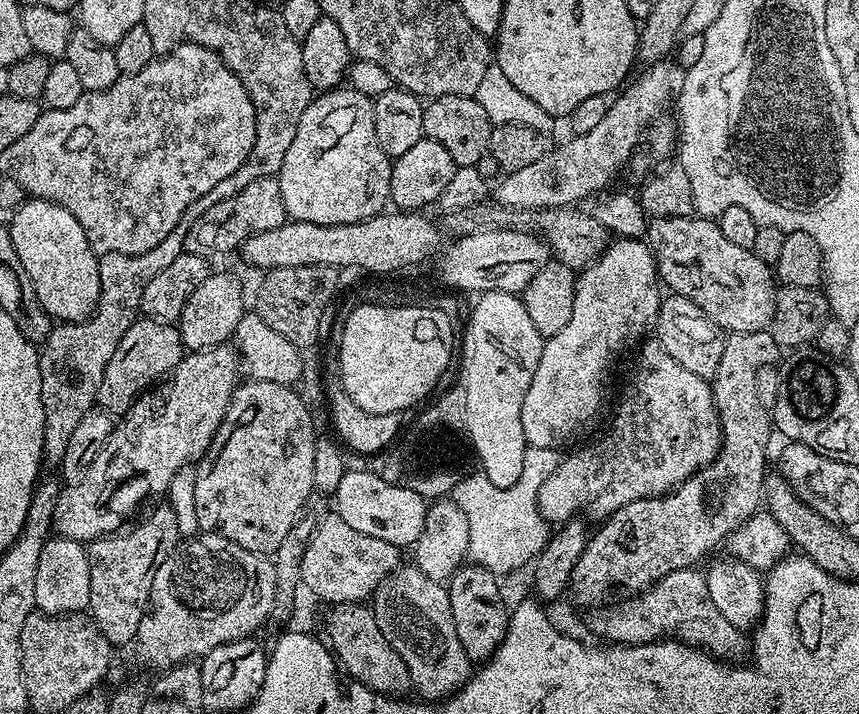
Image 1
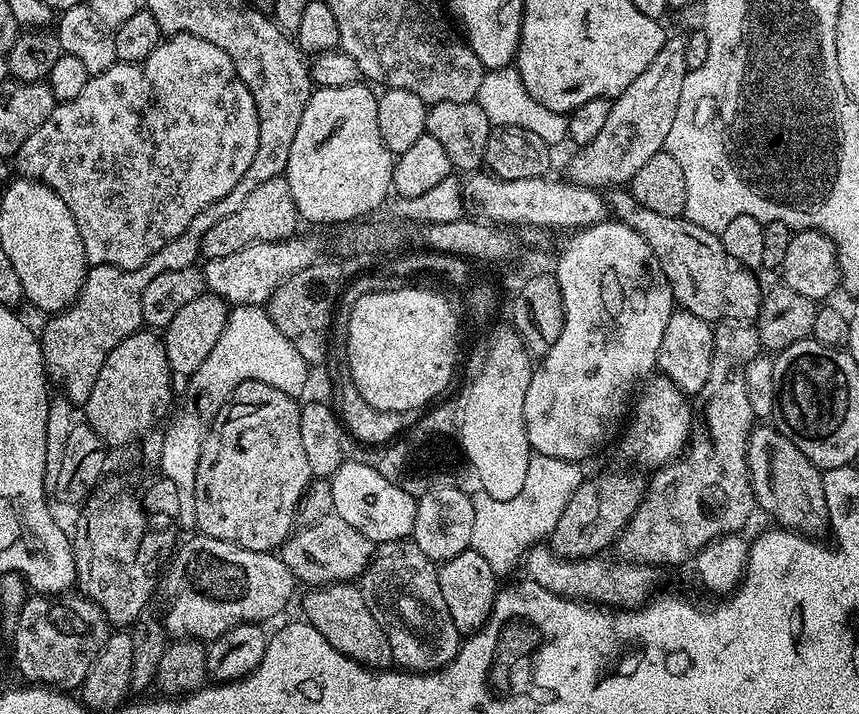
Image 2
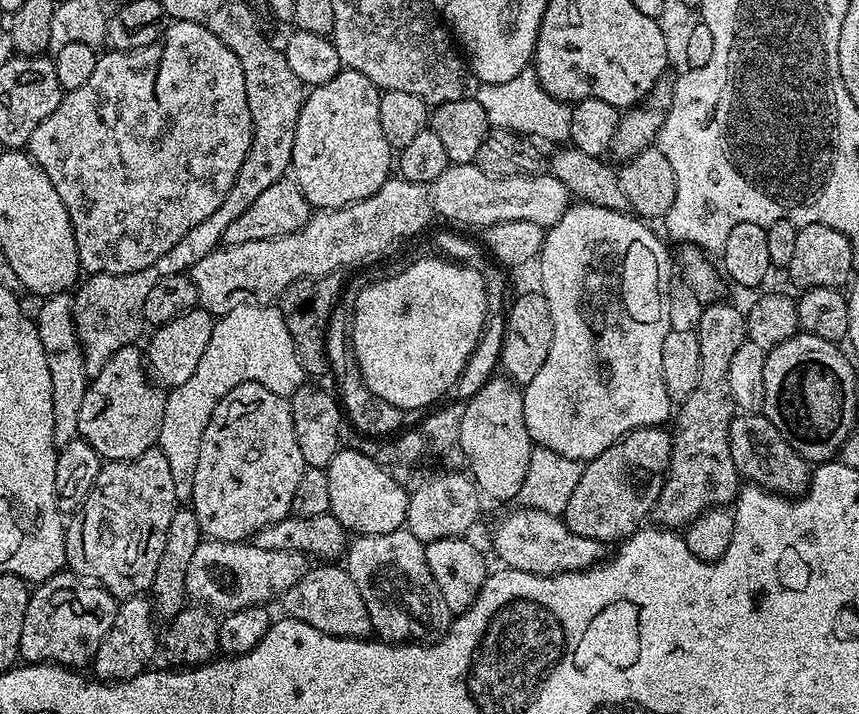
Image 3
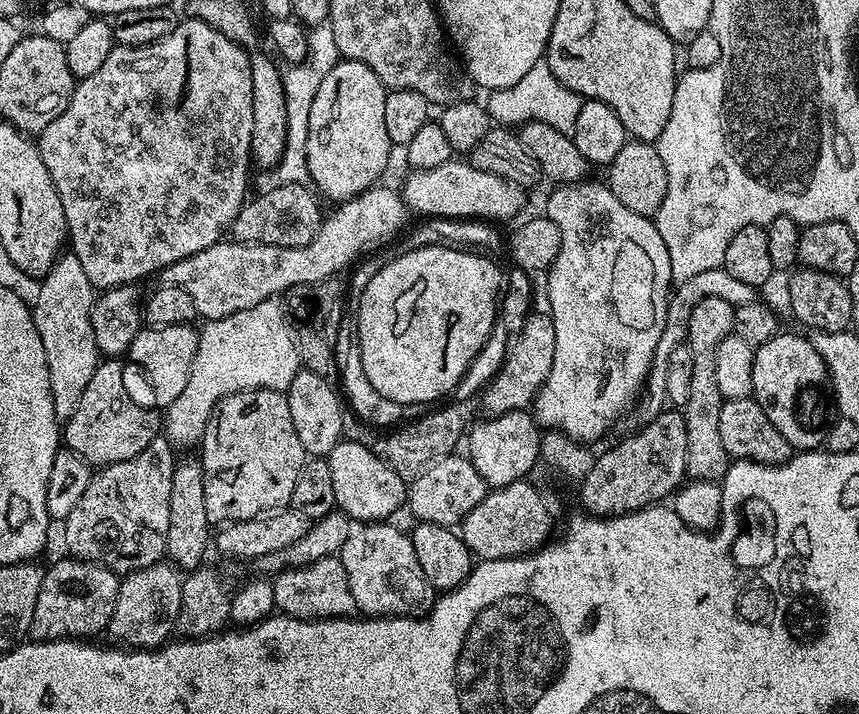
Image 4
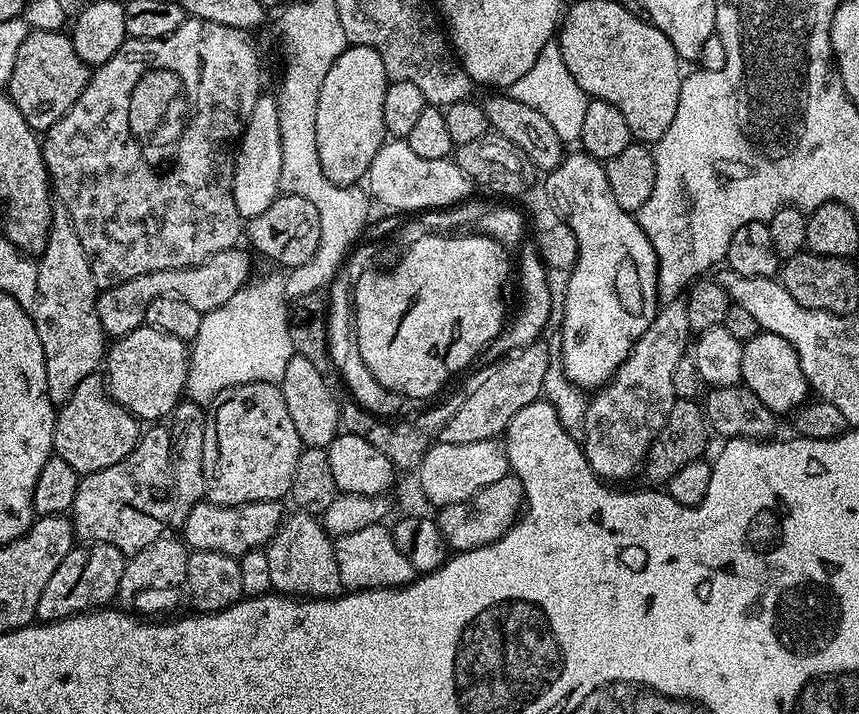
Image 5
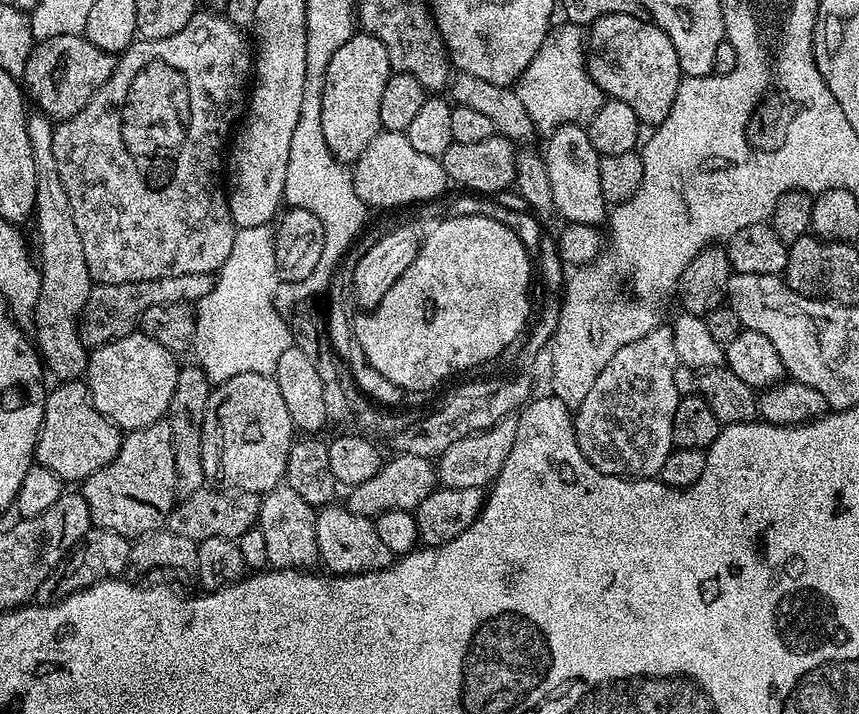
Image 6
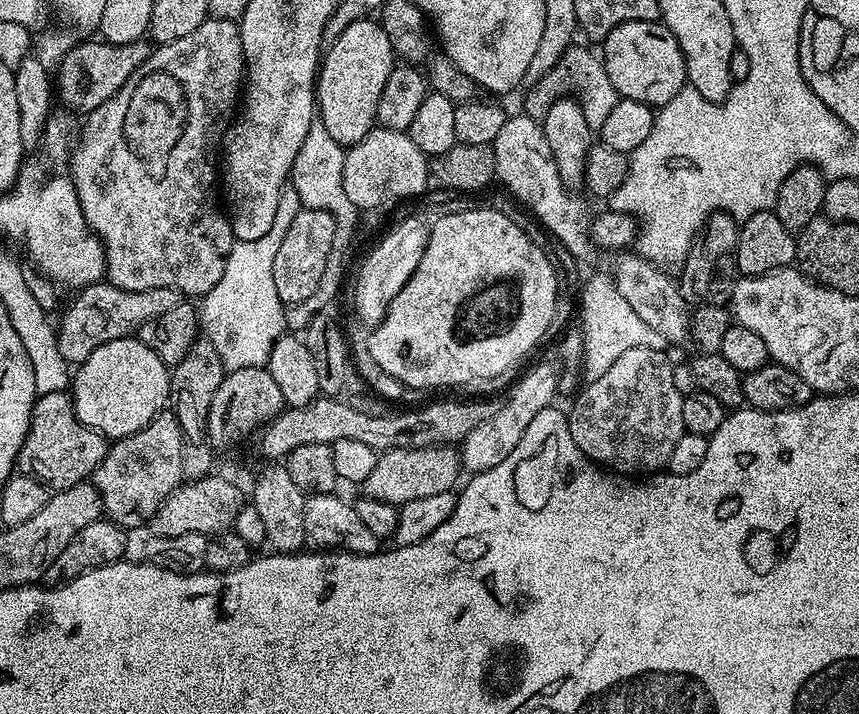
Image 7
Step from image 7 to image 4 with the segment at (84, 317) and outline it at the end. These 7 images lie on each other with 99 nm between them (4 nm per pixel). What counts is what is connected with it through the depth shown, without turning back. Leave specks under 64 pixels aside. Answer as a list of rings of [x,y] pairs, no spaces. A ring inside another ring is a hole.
[[[373,186],[362,194],[352,197],[335,205],[336,210],[325,215],[320,221],[318,234],[306,245],[297,248],[286,246],[266,246],[265,244],[241,244],[239,242],[221,242],[202,250],[193,256],[182,258],[170,266],[166,266],[158,274],[160,284],[178,286],[190,294],[194,301],[194,310],[197,317],[205,321],[221,320],[238,310],[246,310],[250,306],[258,306],[263,300],[279,297],[294,286],[313,284],[319,280],[327,280],[335,277],[336,272],[348,268],[352,263],[361,258],[379,252],[400,232],[400,227],[410,217],[410,209],[404,202],[403,195],[392,188],[380,188]]]

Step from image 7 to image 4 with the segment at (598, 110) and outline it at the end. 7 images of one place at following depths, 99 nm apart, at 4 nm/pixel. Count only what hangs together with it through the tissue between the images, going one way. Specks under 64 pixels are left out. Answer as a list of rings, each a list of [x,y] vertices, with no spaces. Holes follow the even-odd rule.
[[[544,60],[534,62],[523,78],[514,82],[509,88],[498,88],[487,93],[486,107],[489,116],[500,126],[519,126],[530,122],[546,122],[546,126],[554,126],[562,134],[574,134],[574,125],[578,122],[578,110],[582,97],[574,90],[562,86],[558,78],[554,78],[554,70]]]

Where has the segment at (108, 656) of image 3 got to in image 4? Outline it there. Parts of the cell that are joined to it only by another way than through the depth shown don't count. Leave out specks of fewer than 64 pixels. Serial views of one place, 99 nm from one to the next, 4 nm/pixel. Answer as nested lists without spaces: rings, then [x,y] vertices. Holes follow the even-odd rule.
[[[168,562],[151,564],[137,572],[129,572],[120,581],[118,602],[110,618],[106,632],[112,635],[117,645],[127,646],[132,650],[151,650],[169,643],[174,632],[174,625],[182,606],[182,572]]]

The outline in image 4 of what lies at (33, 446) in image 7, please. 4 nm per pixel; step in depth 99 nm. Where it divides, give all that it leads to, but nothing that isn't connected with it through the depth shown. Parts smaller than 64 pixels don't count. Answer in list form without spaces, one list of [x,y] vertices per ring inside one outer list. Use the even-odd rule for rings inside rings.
[[[108,358],[101,362],[94,370],[86,390],[82,390],[82,398],[78,401],[78,406],[70,419],[63,421],[62,440],[63,443],[74,454],[78,454],[87,464],[93,466],[107,466],[126,462],[134,458],[134,454],[142,454],[146,446],[162,432],[162,420],[159,415],[155,416],[148,408],[143,408],[140,404],[132,401],[132,396],[128,393],[128,384],[124,381],[124,368],[121,361],[116,358]]]

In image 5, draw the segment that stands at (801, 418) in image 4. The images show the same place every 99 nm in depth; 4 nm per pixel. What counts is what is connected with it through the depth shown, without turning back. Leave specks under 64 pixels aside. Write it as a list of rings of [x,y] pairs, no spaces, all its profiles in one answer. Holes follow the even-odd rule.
[[[761,330],[757,336],[743,341],[744,349],[742,350],[742,374],[740,379],[742,384],[754,392],[769,407],[769,410],[775,414],[791,413],[800,407],[809,399],[810,389],[806,374],[802,374],[802,366],[798,354],[794,350],[794,346],[790,346],[790,342],[786,342],[786,338],[782,338],[773,332],[765,332]]]

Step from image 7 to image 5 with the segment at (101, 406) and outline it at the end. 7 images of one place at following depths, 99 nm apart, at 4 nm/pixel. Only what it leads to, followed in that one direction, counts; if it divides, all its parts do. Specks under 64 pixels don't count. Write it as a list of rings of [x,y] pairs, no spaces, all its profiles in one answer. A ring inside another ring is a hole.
[[[147,326],[135,328],[119,337],[107,349],[106,383],[108,392],[141,422],[160,422],[171,417],[188,386],[190,348],[185,341],[174,338],[162,330]]]

